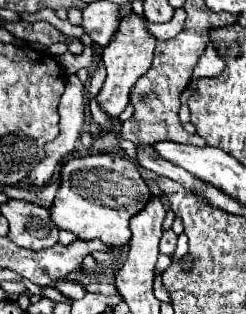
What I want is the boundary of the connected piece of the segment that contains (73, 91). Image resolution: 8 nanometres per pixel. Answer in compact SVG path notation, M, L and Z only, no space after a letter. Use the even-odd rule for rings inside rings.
M68 76L66 78L66 90L62 94L60 100L60 136L48 144L44 162L40 162L40 166L36 166L36 170L32 170L32 174L28 176L28 184L32 186L44 186L46 182L50 182L54 170L58 164L62 164L70 152L76 150L80 134L84 132L84 86L78 80L78 76Z

